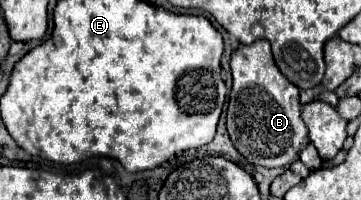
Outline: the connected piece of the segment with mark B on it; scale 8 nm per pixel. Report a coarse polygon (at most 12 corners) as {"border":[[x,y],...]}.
{"border":[[268,40],[240,44],[226,128],[254,166],[308,142],[300,90]]}

